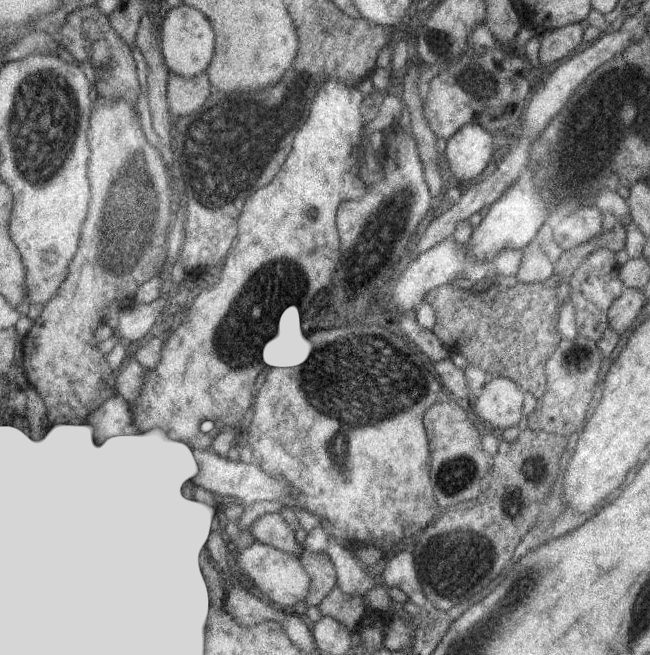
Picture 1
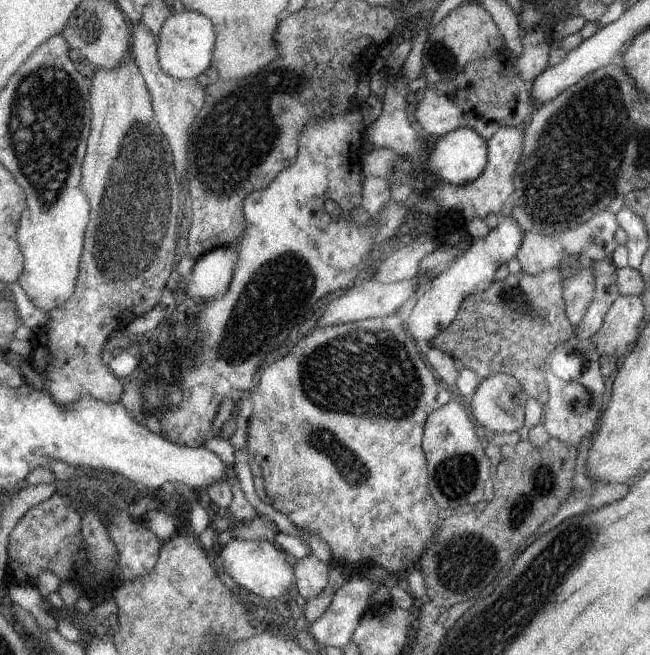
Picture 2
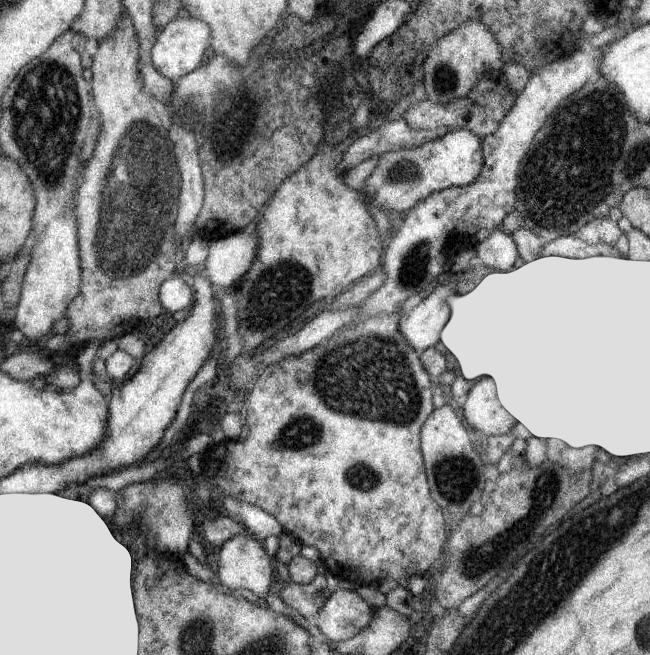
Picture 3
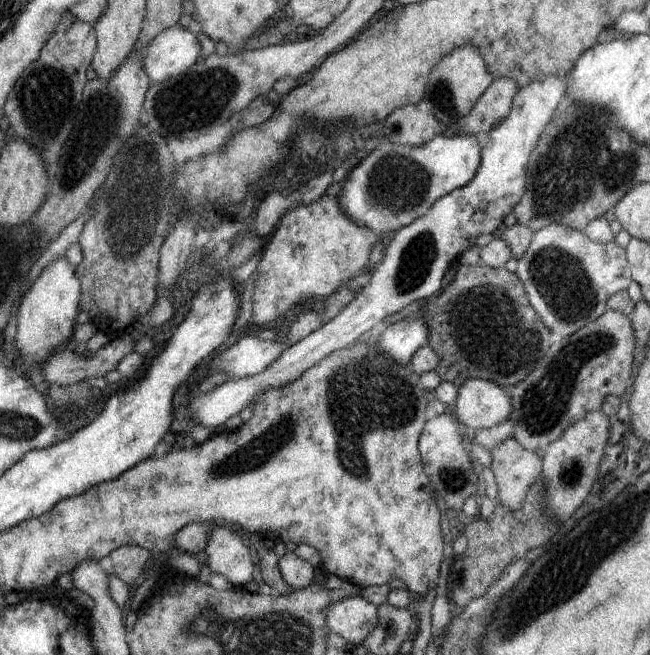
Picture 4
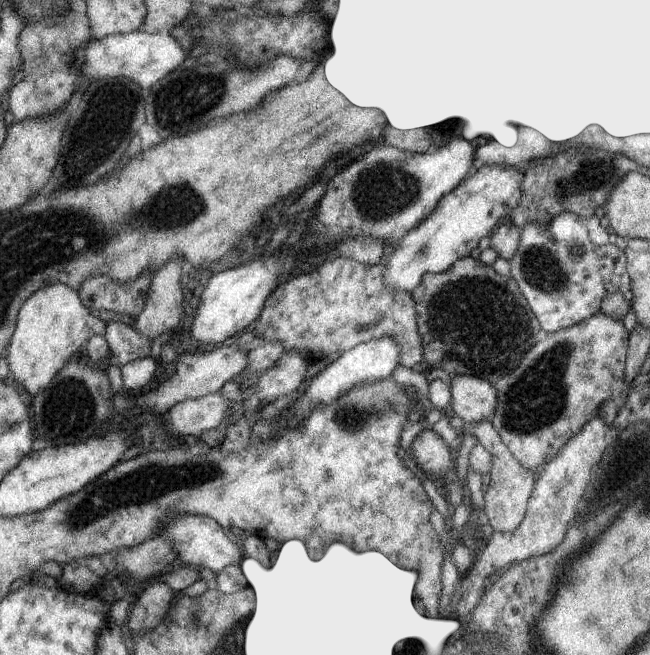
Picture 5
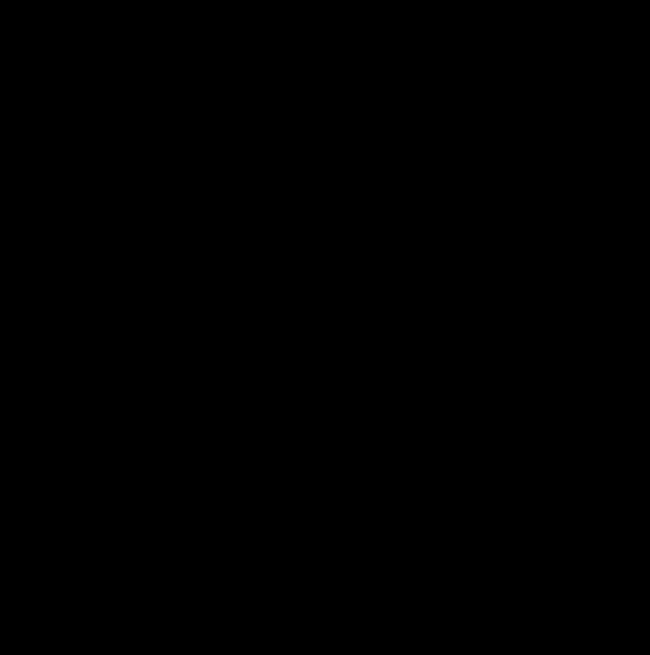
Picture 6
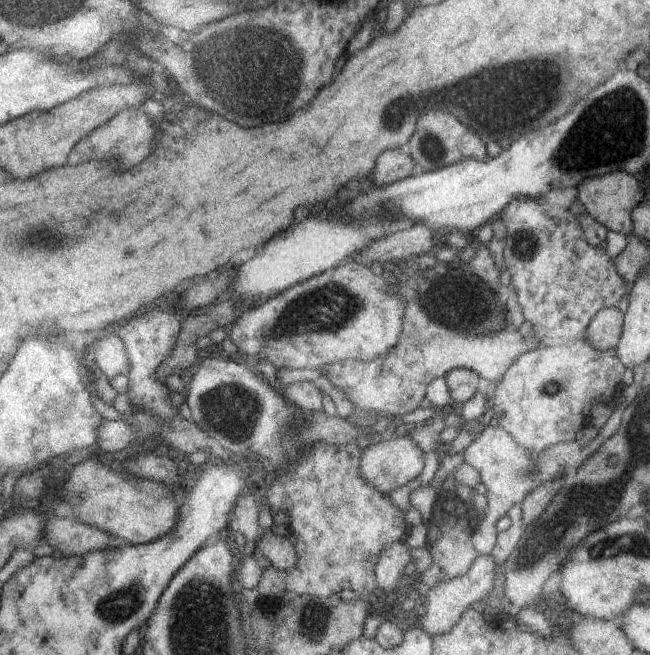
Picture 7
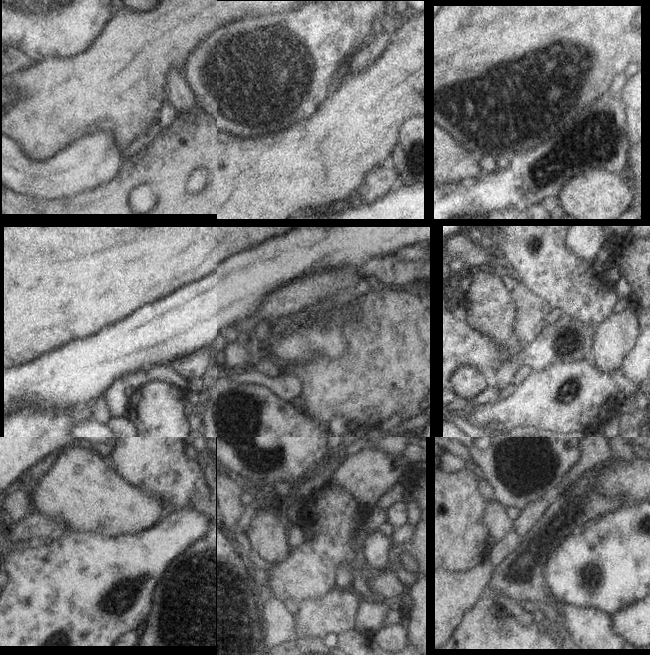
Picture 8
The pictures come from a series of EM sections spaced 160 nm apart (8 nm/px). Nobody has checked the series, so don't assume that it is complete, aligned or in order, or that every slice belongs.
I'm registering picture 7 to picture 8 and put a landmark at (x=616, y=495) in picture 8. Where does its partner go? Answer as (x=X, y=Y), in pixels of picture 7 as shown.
(x=614, y=501)

